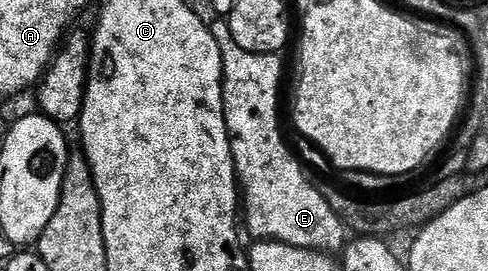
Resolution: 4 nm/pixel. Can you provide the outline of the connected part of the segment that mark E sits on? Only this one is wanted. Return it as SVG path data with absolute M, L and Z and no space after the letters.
M218 18L210 24L210 33L222 51L222 101L226 129L230 135L230 149L234 159L234 171L240 185L240 196L244 201L244 228L254 235L255 241L278 240L281 244L306 248L310 252L338 254L348 243L348 229L328 206L326 193L317 188L306 177L302 164L290 153L282 128L278 125L278 91L282 88L282 56L278 54L256 54L240 50L236 38L232 38L230 21Z

